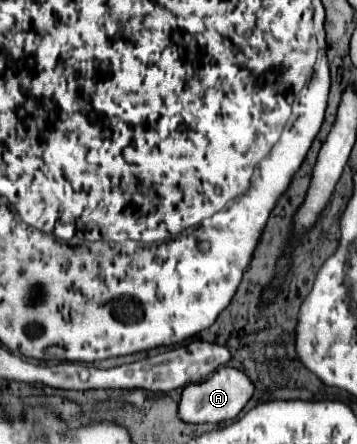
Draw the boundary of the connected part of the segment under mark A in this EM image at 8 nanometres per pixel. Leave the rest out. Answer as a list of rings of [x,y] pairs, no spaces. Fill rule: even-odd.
[[[221,366],[207,380],[183,388],[181,402],[179,402],[179,416],[181,420],[193,424],[203,424],[203,422],[219,424],[219,422],[235,420],[239,412],[245,408],[245,404],[249,402],[249,398],[253,396],[253,392],[255,392],[255,384],[243,370]]]

